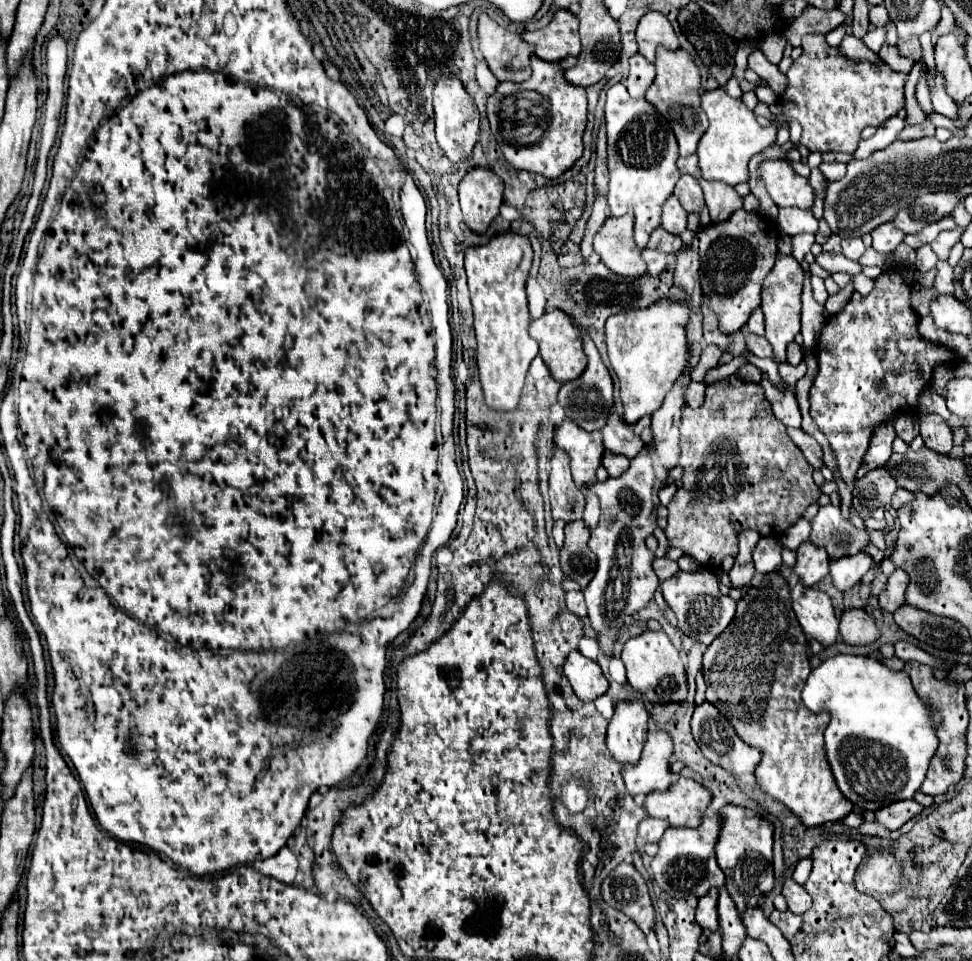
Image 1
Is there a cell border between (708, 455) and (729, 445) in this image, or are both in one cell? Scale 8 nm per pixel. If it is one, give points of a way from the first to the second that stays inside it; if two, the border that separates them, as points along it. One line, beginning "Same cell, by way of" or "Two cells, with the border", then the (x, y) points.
Same cell, by way of (718, 453)

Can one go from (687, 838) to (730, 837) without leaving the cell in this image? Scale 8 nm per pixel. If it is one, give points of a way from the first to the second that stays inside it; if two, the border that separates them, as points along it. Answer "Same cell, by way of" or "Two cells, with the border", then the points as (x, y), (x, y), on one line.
Two cells, with the border (721, 810), (723, 823), (720, 838), (715, 846), (715, 852), (718, 865), (722, 868), (725, 875), (724, 886)

